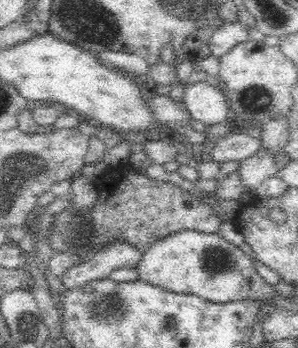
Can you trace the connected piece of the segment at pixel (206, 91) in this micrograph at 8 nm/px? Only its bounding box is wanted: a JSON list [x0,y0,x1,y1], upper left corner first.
[182,82,232,126]

